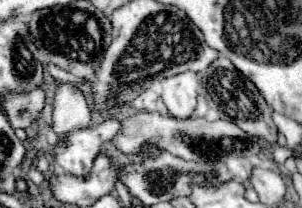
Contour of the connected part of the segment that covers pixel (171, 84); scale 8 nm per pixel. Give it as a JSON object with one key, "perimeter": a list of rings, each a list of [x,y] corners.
{"perimeter":[[[182,72],[162,82],[162,100],[172,116],[190,118],[198,96],[198,76],[194,72]]]}

